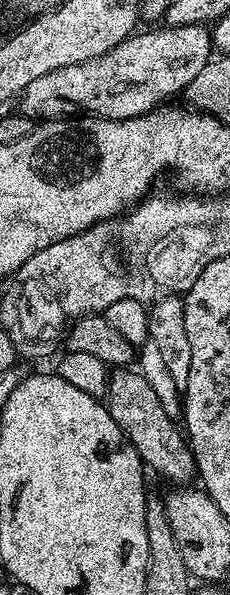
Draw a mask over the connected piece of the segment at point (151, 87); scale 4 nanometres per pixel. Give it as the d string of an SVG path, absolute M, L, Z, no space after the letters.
M200 23L195 25L179 25L178 27L161 25L158 31L145 31L142 35L134 33L129 38L124 39L119 45L115 45L115 49L111 49L91 61L80 63L79 65L67 65L63 69L55 69L51 73L43 73L43 77L35 77L35 81L31 81L31 85L27 85L25 91L21 92L19 96L19 102L21 102L19 111L20 114L28 115L34 121L52 121L66 117L77 117L82 113L98 119L130 119L131 117L139 117L140 115L145 115L148 111L154 111L155 108L162 106L166 101L172 100L169 99L172 95L180 96L184 92L185 87L191 85L191 81L195 81L195 77L199 77L199 73L209 64L211 61L209 51L212 52L213 50L214 46L210 28Z

